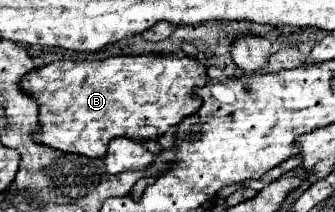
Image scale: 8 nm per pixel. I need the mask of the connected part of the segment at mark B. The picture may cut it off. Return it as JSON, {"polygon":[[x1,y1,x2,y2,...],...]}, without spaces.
{"polygon":[[121,55,95,61,53,61,21,79,21,89,39,103,39,129,33,139,41,145,103,157,109,141,127,137,133,141,157,141,169,127,201,107,195,89,207,83,207,73,193,57,177,55]]}

